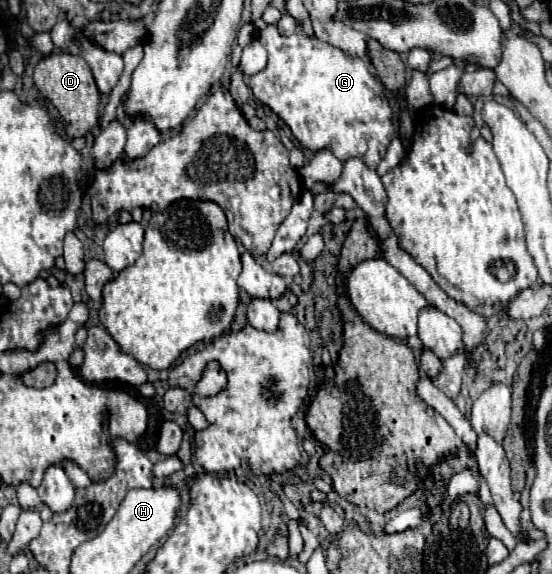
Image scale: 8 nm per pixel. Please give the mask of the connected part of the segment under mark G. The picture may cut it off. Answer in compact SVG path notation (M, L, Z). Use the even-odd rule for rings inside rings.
M297 23L295 35L289 37L282 36L276 26L267 25L260 31L259 39L269 53L269 61L267 67L261 73L253 75L249 81L253 95L269 105L291 127L293 135L303 147L311 151L329 147L339 161L345 161L349 157L363 157L367 167L375 169L385 155L387 145L391 143L395 129L391 125L391 107L387 99L381 99L383 85L369 73L369 65L363 59L317 39L315 35L305 37L301 23Z

